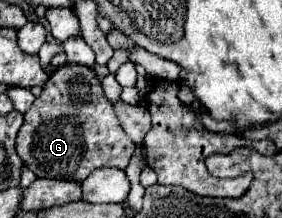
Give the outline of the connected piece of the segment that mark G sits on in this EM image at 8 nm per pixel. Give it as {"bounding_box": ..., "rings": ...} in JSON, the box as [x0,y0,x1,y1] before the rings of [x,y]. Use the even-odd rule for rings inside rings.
{"bounding_box":[16,63,136,181],"rings":[[[72,63],[58,67],[50,75],[50,79],[42,89],[42,95],[24,113],[24,123],[16,137],[16,153],[22,157],[28,169],[36,173],[36,177],[70,179],[70,181],[84,181],[98,167],[126,169],[134,153],[134,147],[136,147],[134,141],[128,139],[126,131],[122,131],[122,125],[118,123],[118,117],[114,115],[112,103],[104,97],[96,73],[86,65],[72,65]]]}

